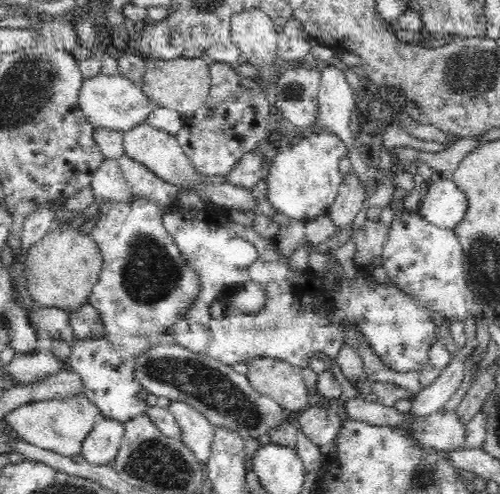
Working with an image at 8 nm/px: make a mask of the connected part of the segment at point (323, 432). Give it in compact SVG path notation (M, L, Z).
M308 406L299 415L301 431L315 444L323 445L336 441L336 437L342 428L342 414L338 414L333 408Z

